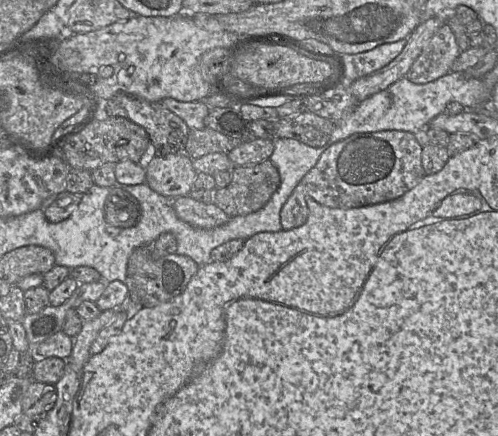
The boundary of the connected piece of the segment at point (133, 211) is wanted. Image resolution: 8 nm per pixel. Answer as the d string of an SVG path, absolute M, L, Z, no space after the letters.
M116 182L116 185L110 187L105 200L104 213L108 225L125 229L139 221L141 209L137 199L122 186Z

